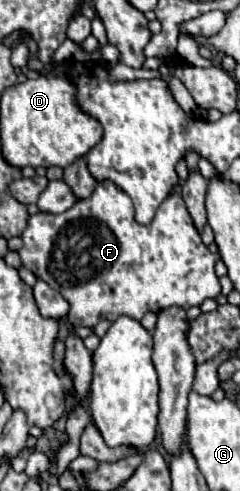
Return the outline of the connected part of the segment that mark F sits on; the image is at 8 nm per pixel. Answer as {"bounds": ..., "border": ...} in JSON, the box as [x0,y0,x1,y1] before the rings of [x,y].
{"bounds":[18,180,220,328],"border":[[[108,180],[100,182],[90,198],[78,200],[62,214],[38,212],[36,216],[30,216],[22,240],[24,246],[18,250],[22,264],[34,272],[38,280],[44,280],[66,298],[70,304],[68,322],[74,328],[94,328],[102,318],[114,322],[118,316],[140,320],[146,312],[160,312],[170,306],[188,310],[200,306],[206,298],[216,298],[220,294],[220,282],[214,272],[214,264],[220,256],[204,246],[180,196],[180,186],[176,186],[176,194],[160,204],[154,220],[144,226],[134,220],[132,200],[116,184]]]}

